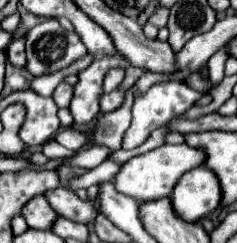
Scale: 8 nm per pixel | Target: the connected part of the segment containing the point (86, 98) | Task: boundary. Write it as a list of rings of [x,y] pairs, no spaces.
[[[124,55],[103,57],[96,59],[88,69],[84,69],[78,75],[80,81],[74,87],[74,99],[70,103],[70,111],[74,115],[76,125],[86,125],[92,119],[96,119],[96,115],[100,113],[100,97],[104,93],[102,89],[104,75],[114,67],[126,69],[129,64],[129,60]]]

